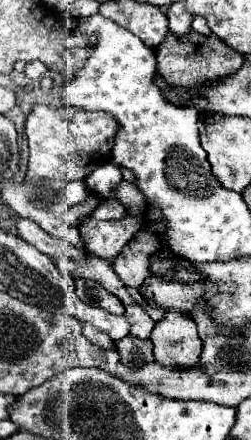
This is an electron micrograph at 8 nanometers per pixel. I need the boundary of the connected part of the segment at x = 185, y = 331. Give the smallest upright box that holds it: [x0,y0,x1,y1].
[154,312,202,368]

